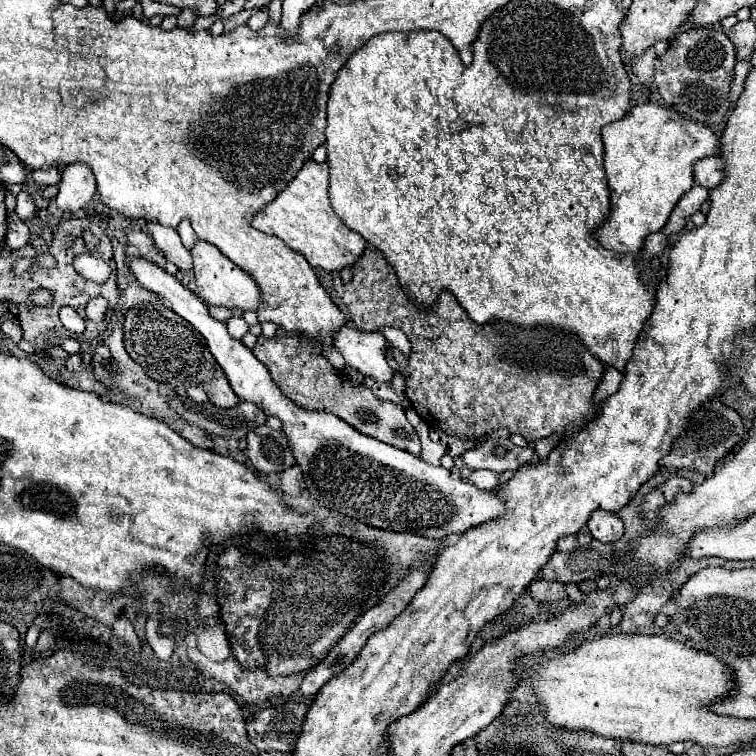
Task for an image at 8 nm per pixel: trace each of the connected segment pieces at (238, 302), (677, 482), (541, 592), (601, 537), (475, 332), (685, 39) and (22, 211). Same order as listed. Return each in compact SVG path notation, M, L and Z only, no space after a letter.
M197 240L191 248L193 256L193 276L197 284L197 296L209 306L225 306L225 308L239 308L239 310L257 310L261 306L261 292L253 278L247 272L241 272L221 250L205 240Z
M671 476L667 482L663 482L659 486L665 500L673 500L677 492L691 492L691 488L693 488L693 484L687 478L681 478L681 476Z
M533 580L527 586L527 592L533 600L539 602L559 602L567 600L567 592L561 582L545 582L545 580Z
M595 510L591 518L587 520L589 534L599 540L599 542L617 542L623 536L623 522L617 514L605 512L605 510Z
M367 248L367 250L359 256L359 260L353 264L351 272L353 272L353 278L351 278L349 282L343 282L341 274L339 274L339 272L333 272L333 274L331 274L331 276L333 276L333 290L337 292L337 296L341 298L341 302L347 306L347 310L349 310L349 314L351 314L351 320L353 320L353 324L355 324L359 330L365 330L365 332L371 330L371 332L373 332L373 330L391 326L391 328L399 328L399 330L409 338L409 342L411 342L411 354L407 356L409 364L407 364L407 370L405 370L405 372L407 372L407 378L405 378L407 390L405 390L405 394L407 394L411 406L415 408L415 412L429 424L429 428L441 428L441 430L445 430L445 432L449 432L449 434L469 436L469 438L485 436L485 434L489 434L489 432L493 432L493 430L497 430L497 428L507 428L511 434L521 434L527 442L535 442L535 440L545 438L545 436L551 436L551 434L555 434L555 432L563 434L563 432L569 430L569 428L575 428L575 426L581 428L581 426L583 426L583 420L591 420L591 418L595 418L595 416L600 413L601 406L597 406L592 398L593 392L595 392L595 388L597 388L597 384L599 384L599 380L601 380L601 376L603 376L603 364L601 364L599 358L595 358L595 356L587 350L587 346L585 346L573 332L567 332L567 330L561 330L561 328L553 328L553 326L529 326L529 328L525 328L525 326L517 326L517 324L511 324L511 322L505 322L505 320L491 320L491 322L487 322L487 324L477 324L477 322L473 322L473 320L467 316L467 312L465 312L465 310L461 308L461 304L457 302L457 298L455 298L451 292L447 292L447 290L439 294L439 298L433 302L431 308L427 308L427 310L417 308L417 306L407 298L407 294L403 292L403 288L401 288L401 284L399 284L399 280L397 280L397 276L395 276L395 272L393 272L393 268L387 264L387 260L383 258L383 254L381 254L377 248Z
M689 28L679 32L663 56L655 60L653 80L665 104L679 114L715 126L721 124L731 110L731 84L733 84L735 50L725 32L713 28Z
M23 190L23 192L17 196L17 206L15 206L17 216L19 216L21 220L31 220L31 218L35 216L35 210L37 210L37 206L35 206L33 198Z

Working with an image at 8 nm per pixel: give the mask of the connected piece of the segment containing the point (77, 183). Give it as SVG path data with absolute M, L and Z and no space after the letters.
M83 162L79 164L69 164L65 168L63 178L61 178L61 188L55 198L57 206L65 212L77 212L89 204L93 194L97 192L95 188L95 176L91 168Z

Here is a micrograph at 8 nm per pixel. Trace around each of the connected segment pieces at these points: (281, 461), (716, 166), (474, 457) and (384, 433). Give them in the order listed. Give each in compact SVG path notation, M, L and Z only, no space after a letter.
M259 426L247 434L245 454L253 468L261 474L283 472L285 468L295 466L285 434L269 426Z
M709 156L709 158L703 158L703 160L697 160L693 164L693 180L695 184L711 190L715 188L717 184L721 184L723 180L723 166L721 164L721 158L719 156Z
M489 438L481 446L465 452L461 458L465 466L471 470L489 468L493 472L505 472L505 470L517 470L525 466L533 456L533 448L515 446L509 438Z
M259 336L257 344L253 348L253 354L267 366L271 378L279 386L279 390L291 398L295 404L305 406L309 410L325 410L331 412L345 422L349 422L353 428L357 428L361 434L367 434L379 442L391 444L395 448L401 448L413 456L421 456L421 442L415 432L415 428L407 422L405 410L399 404L379 400L369 388L363 384L353 384L343 372L335 370L329 360L321 354L317 354L307 338L301 336L277 336L277 338L265 338Z

